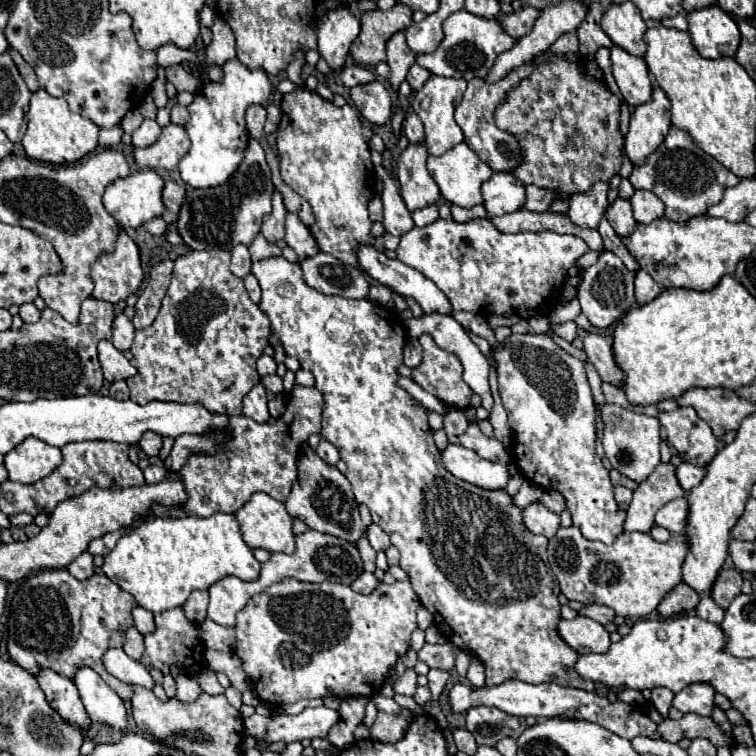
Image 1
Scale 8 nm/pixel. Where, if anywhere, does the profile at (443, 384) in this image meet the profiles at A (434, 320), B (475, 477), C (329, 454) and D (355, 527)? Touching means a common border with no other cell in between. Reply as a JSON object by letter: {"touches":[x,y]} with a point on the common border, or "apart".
{"A":{"touches":[453,354]},"B":"apart","C":"apart","D":"apart"}

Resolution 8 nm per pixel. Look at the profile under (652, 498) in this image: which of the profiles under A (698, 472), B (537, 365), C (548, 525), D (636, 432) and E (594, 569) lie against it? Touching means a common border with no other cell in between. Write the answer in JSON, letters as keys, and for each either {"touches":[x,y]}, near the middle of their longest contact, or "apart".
{"A":{"touches":[679,482]},"B":{"touches":[624,520]},"C":"apart","D":{"touches":[649,474]},"E":{"touches":[636,531]}}

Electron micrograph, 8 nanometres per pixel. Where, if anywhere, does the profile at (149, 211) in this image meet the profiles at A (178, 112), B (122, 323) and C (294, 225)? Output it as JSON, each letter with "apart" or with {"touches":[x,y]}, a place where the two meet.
{"A":"apart","B":"apart","C":"apart"}

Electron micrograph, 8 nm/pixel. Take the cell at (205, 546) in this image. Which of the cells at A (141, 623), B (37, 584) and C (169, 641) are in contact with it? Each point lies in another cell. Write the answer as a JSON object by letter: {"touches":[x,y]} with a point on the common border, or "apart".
{"A":{"touches":[145,608]},"B":{"touches":[121,588]},"C":{"touches":[167,608]}}

